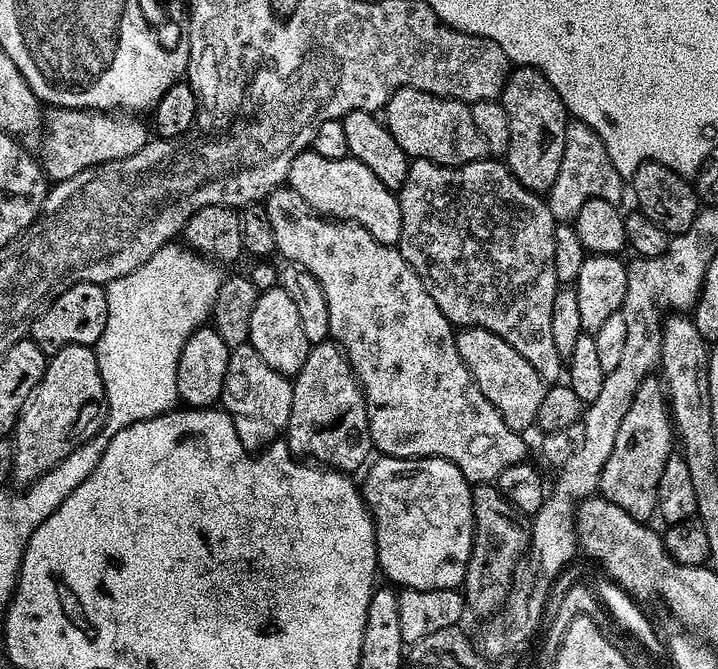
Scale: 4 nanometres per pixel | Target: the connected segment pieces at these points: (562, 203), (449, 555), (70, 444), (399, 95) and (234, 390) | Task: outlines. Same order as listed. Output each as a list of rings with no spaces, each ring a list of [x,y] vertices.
[[[579,122],[569,123],[564,139],[562,166],[558,166],[558,178],[554,178],[554,186],[546,194],[548,209],[557,222],[575,221],[578,210],[582,210],[590,198],[602,198],[614,205],[621,203],[625,192],[626,181],[614,170],[614,162],[610,162],[610,154],[606,154],[606,145],[602,138],[590,126]]]
[[[381,455],[376,459],[363,473],[362,495],[376,525],[376,562],[379,571],[383,575],[385,572],[393,580],[393,585],[400,584],[401,589],[459,589],[472,560],[472,484],[462,470],[454,466],[454,462],[440,456],[417,456],[403,460],[397,456]]]
[[[71,344],[48,356],[48,365],[38,382],[38,386],[30,394],[30,398],[22,406],[16,426],[10,436],[12,446],[11,479],[16,479],[20,486],[33,484],[46,470],[58,466],[62,458],[69,456],[78,446],[82,446],[90,438],[100,433],[104,419],[108,417],[108,399],[98,370],[98,358],[95,351],[87,344]]]
[[[399,88],[382,109],[394,142],[410,158],[432,160],[436,164],[455,166],[485,159],[488,147],[474,126],[471,107],[462,100],[449,100],[417,88]]]
[[[246,343],[231,349],[226,366],[226,382],[219,398],[223,411],[244,420],[257,420],[268,428],[287,429],[292,409],[292,380],[278,370],[266,366],[262,354]]]

